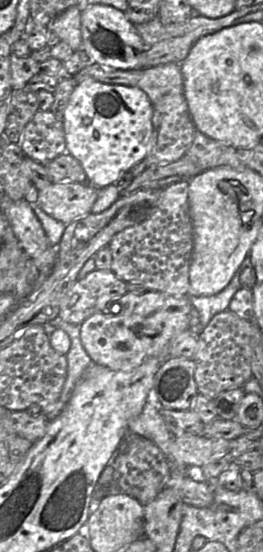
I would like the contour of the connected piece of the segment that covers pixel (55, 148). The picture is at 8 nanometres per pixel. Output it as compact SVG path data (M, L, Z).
M38 110L23 130L20 147L27 157L42 165L66 153L66 140L62 120L57 119L51 110Z

